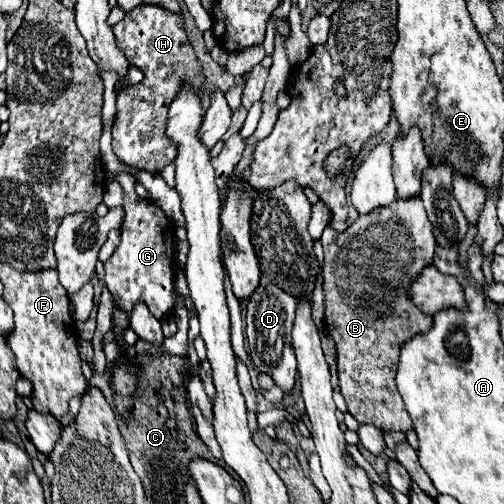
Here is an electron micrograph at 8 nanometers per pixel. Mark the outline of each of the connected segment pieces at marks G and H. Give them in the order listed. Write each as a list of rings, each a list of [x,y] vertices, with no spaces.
[[[121,173],[119,183],[123,187],[125,221],[121,225],[121,243],[105,263],[105,285],[129,313],[137,301],[143,301],[157,319],[163,319],[171,315],[175,307],[173,291],[175,227],[153,201],[141,199],[135,193],[137,181],[129,173]]]
[[[139,5],[113,25],[113,31],[117,45],[125,51],[129,63],[139,67],[145,75],[139,85],[131,85],[117,95],[119,117],[113,127],[113,151],[127,165],[159,173],[165,163],[171,163],[177,157],[177,143],[165,135],[169,105],[183,85],[189,85],[199,95],[205,85],[205,75],[187,39],[183,17],[179,13],[175,15],[155,5]]]

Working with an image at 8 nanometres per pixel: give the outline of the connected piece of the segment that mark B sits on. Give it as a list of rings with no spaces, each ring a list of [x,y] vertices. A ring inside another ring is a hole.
[[[421,197],[395,199],[393,203],[379,207],[377,211],[359,215],[357,221],[343,233],[327,227],[321,235],[321,245],[325,251],[325,329],[335,341],[339,389],[347,403],[347,409],[359,423],[371,423],[381,431],[405,433],[413,425],[395,387],[399,349],[407,339],[411,339],[419,331],[427,331],[431,325],[431,317],[413,307],[407,295],[409,283],[431,263],[435,251],[433,225],[427,219],[423,201]]]

